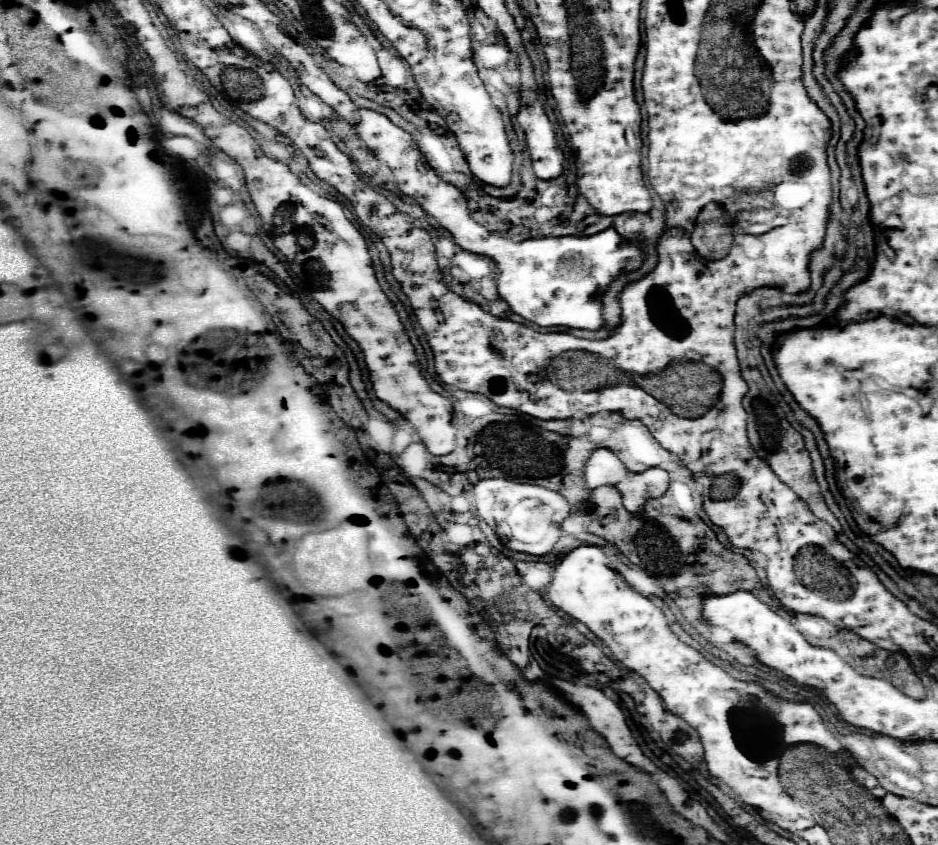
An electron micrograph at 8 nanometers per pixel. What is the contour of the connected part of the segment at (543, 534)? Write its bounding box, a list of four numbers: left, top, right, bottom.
[474,478,570,556]

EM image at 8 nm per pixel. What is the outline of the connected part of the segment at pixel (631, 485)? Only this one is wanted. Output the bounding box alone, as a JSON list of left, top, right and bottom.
[622,470,670,514]

